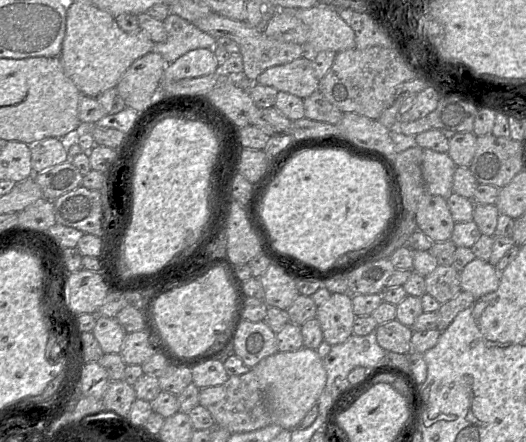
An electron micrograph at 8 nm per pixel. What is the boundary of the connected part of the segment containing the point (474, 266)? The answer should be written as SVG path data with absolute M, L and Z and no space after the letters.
M475 258L460 272L461 290L481 298L494 292L500 283L500 273L488 261Z

